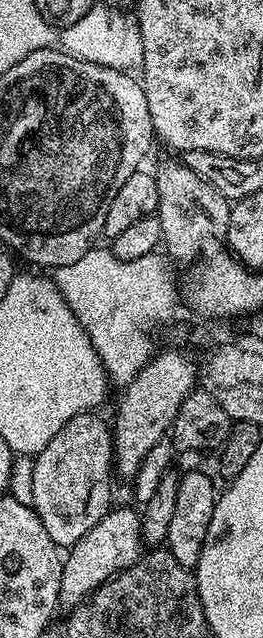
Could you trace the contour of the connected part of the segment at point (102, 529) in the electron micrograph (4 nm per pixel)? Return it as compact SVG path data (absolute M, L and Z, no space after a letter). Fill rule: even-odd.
M118 506L109 509L108 513L102 516L102 520L98 520L98 524L94 524L94 528L90 528L90 532L86 532L86 536L82 536L82 540L78 540L78 544L74 544L67 551L60 585L61 607L79 606L99 586L133 566L142 557L146 543L140 527L141 511L131 510L128 506Z

